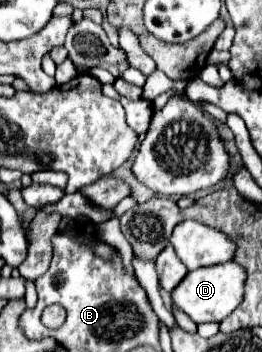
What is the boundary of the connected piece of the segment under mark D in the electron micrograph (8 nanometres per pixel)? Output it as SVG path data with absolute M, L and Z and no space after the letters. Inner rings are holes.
M228 261L212 267L200 267L190 271L182 279L182 283L172 291L172 303L178 305L184 313L188 313L194 323L204 323L204 321L220 323L242 303L244 281L246 281L246 271L236 261Z

